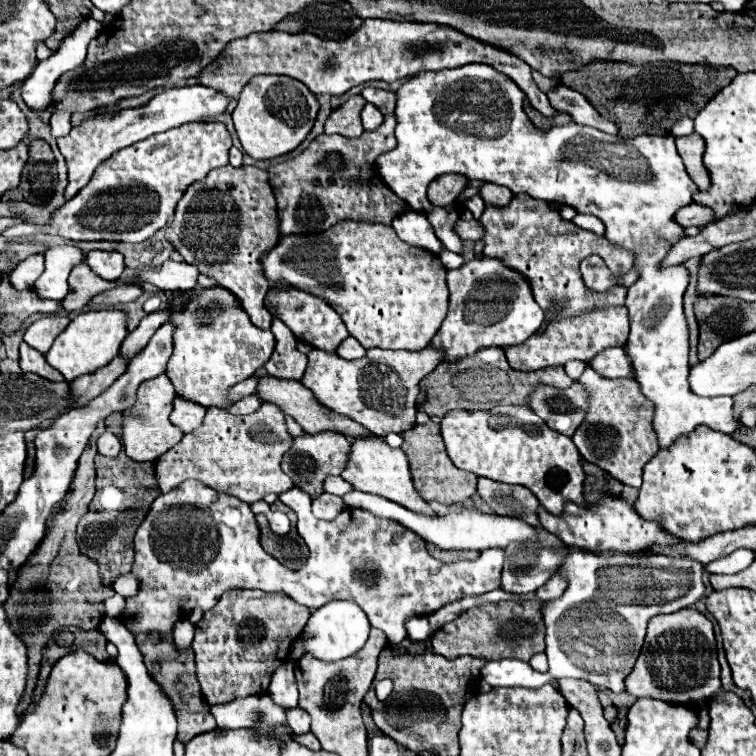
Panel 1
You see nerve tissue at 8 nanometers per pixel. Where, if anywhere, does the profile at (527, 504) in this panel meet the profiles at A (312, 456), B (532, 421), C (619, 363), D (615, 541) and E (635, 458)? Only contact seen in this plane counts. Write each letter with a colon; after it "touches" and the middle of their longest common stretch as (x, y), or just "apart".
A: apart
B: touches (514, 484)
C: apart
D: touches (538, 516)
E: apart

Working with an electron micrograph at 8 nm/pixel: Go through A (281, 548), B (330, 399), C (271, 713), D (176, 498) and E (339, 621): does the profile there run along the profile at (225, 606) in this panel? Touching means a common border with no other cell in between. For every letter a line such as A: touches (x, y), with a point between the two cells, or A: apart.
A: apart
B: apart
C: touches (237, 697)
D: touches (264, 592)
E: touches (307, 620)

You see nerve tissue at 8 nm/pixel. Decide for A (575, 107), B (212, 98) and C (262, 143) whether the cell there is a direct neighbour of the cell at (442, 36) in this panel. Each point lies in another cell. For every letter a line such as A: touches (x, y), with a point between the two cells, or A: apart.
A: touches (550, 103)
B: touches (219, 90)
C: touches (274, 74)

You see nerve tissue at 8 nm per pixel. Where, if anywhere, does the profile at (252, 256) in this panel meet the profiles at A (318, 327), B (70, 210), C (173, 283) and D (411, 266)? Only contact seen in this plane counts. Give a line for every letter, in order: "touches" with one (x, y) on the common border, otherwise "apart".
A: touches (265, 306)
B: touches (191, 183)
C: touches (193, 265)
D: touches (261, 264)

